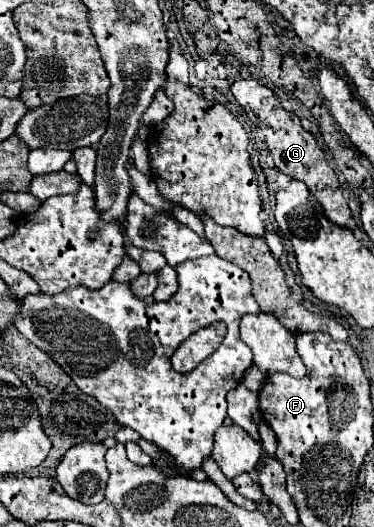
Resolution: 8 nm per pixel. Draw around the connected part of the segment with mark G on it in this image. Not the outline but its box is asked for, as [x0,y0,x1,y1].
[231,79,355,229]

